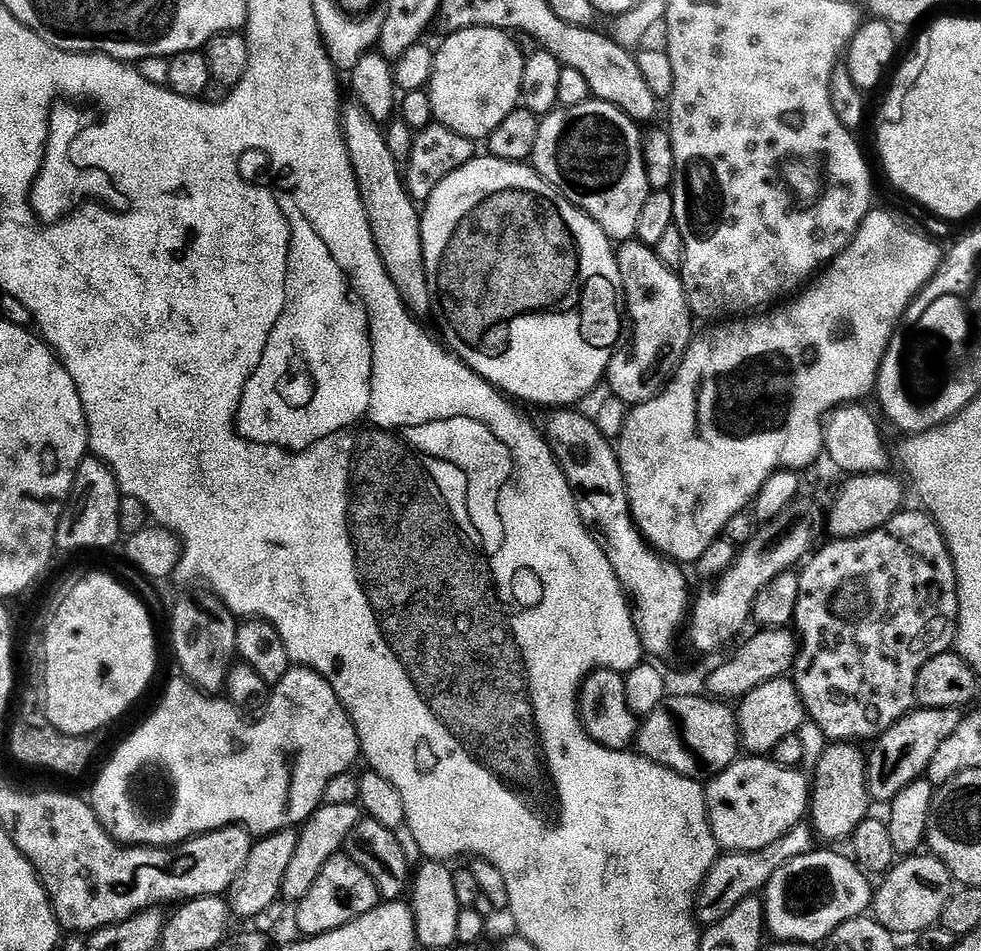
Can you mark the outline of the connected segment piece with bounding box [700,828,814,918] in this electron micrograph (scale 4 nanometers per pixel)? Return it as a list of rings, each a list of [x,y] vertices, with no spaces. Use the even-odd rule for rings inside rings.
[[[798,828],[788,832],[782,838],[772,842],[770,846],[764,847],[762,851],[728,852],[721,855],[708,872],[701,888],[700,896],[703,905],[705,902],[710,909],[714,910],[714,916],[719,918],[728,914],[734,906],[741,904],[742,901],[751,899],[767,889],[770,878],[774,874],[783,871],[800,856],[804,856],[813,849],[813,833],[809,829],[806,829],[807,831],[802,829]]]

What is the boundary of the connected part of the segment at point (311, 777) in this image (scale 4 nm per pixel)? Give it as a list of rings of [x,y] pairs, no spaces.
[[[303,666],[289,667],[288,672],[271,689],[266,707],[263,709],[262,717],[257,724],[247,724],[240,709],[229,704],[227,699],[216,694],[209,694],[196,687],[195,684],[188,683],[183,678],[177,678],[172,685],[164,692],[164,697],[160,700],[160,705],[152,712],[152,717],[145,722],[141,728],[136,728],[120,745],[116,748],[116,753],[108,760],[108,765],[100,772],[100,777],[96,780],[96,785],[92,788],[90,803],[95,810],[96,816],[100,819],[100,824],[104,831],[121,846],[139,846],[142,848],[171,848],[184,843],[194,836],[205,832],[215,832],[218,828],[229,826],[243,826],[252,834],[271,834],[273,832],[283,832],[289,826],[303,825],[321,807],[324,799],[326,785],[330,783],[330,778],[338,778],[338,774],[349,771],[353,767],[356,756],[361,755],[360,740],[356,736],[356,727],[352,725],[352,718],[348,714],[344,703],[334,694],[334,690],[322,677],[312,668]]]

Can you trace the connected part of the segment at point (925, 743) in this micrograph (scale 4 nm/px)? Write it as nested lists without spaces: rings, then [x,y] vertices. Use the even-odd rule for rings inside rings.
[[[917,707],[885,730],[878,737],[877,744],[880,745],[867,757],[869,797],[873,801],[891,802],[903,788],[921,779],[928,771],[930,758],[934,758],[934,754],[938,754],[938,746],[958,730],[961,719],[959,708]]]

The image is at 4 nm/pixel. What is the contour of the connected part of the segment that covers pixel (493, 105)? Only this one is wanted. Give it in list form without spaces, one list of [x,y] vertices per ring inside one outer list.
[[[467,28],[445,35],[444,45],[435,49],[436,61],[426,97],[432,103],[435,123],[477,142],[483,141],[520,104],[524,58],[513,37],[498,28]]]

